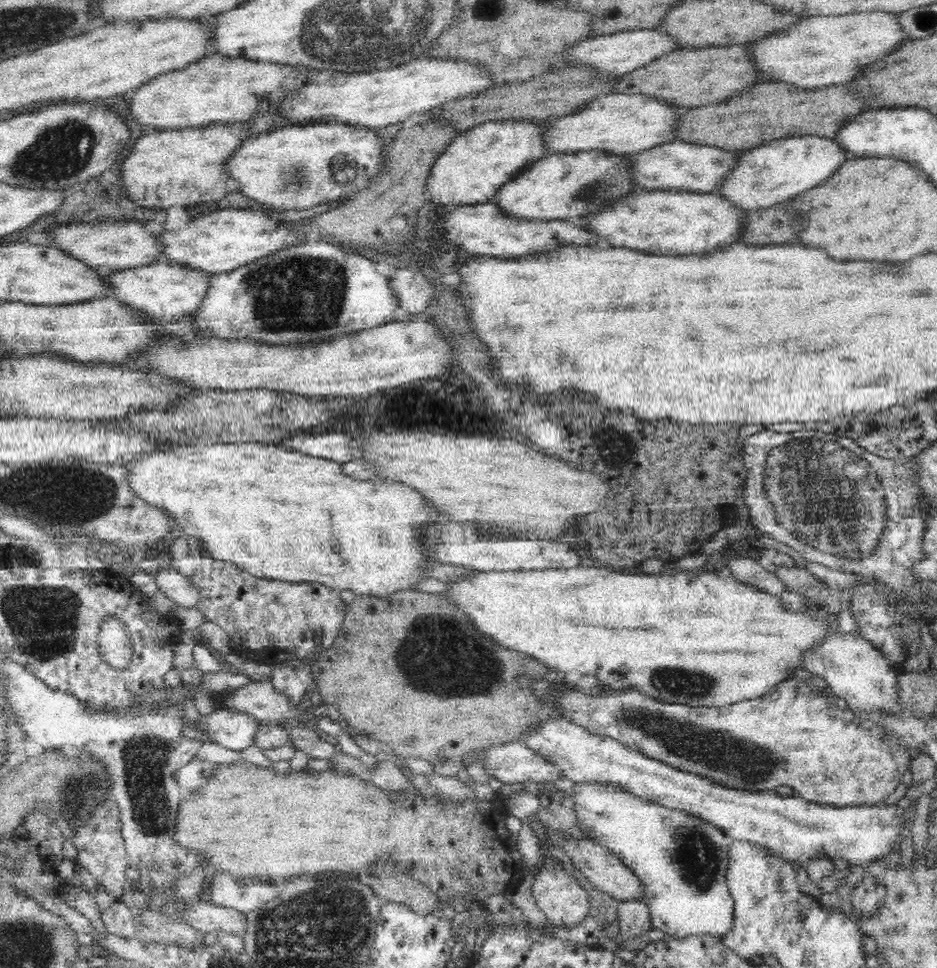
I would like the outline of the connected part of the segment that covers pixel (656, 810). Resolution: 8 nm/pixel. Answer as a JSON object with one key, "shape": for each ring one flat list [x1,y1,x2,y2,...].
{"shape":[[574,783,573,796,580,823,586,825,591,838,611,848,646,885,645,902,650,907,654,928,674,937,712,935,721,938,734,928,734,899,729,893,726,875,728,850,732,839,709,822,677,810,650,804,637,796,602,784]]}

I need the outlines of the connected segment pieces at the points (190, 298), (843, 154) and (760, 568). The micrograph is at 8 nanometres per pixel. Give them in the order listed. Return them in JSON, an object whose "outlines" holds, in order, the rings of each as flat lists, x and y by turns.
{"outlines":[[[172,261,107,274,108,283,112,284,110,298,117,298,124,304,139,309,148,320,162,324,182,316,192,316,194,312,200,311,211,288,211,278,210,272]],[[804,135,797,137,786,137,768,142,766,145,758,148,746,149,740,154,739,164,736,164,734,172,724,180,723,188,717,194,722,194,732,203,740,205,746,211,758,211,766,209,774,205,780,205,802,192,808,192,810,188,816,188,820,184,824,184,830,176,834,176,834,172,838,172,842,164,854,157,854,154,848,152,840,141,832,137]],[[738,557,729,560,727,566,736,579,758,587,762,591,775,595,788,590,788,585,774,571,768,572,766,567,764,568,764,561]]]}

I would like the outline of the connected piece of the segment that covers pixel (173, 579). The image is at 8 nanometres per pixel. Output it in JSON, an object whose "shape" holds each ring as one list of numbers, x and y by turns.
{"shape":[[162,569,154,576,156,586,168,598,174,600,178,606,183,608,196,607,196,604,204,598,202,589,186,575,176,570]]}

